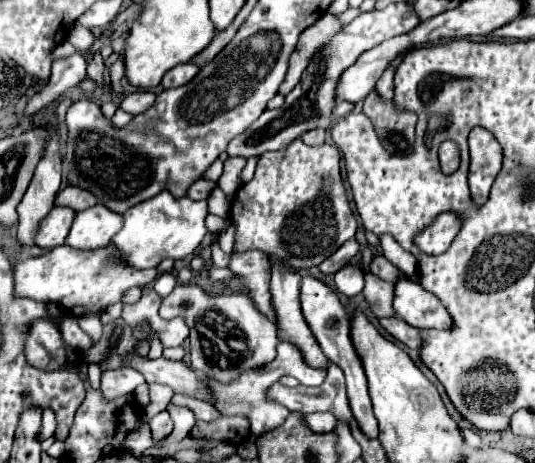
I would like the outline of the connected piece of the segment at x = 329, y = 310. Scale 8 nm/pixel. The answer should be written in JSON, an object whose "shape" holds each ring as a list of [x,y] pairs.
{"shape":[[[304,276],[302,284],[300,284],[300,306],[302,306],[302,316],[308,324],[308,328],[312,330],[314,338],[318,340],[322,352],[326,354],[326,358],[330,362],[338,364],[346,376],[350,408],[352,408],[352,414],[358,420],[362,432],[366,432],[368,438],[376,438],[378,436],[378,420],[372,414],[372,404],[370,404],[370,396],[368,396],[368,388],[366,388],[366,376],[362,370],[362,362],[360,362],[360,358],[354,350],[354,344],[350,340],[350,318],[338,298],[338,294],[324,282],[316,280],[314,276]]]}

